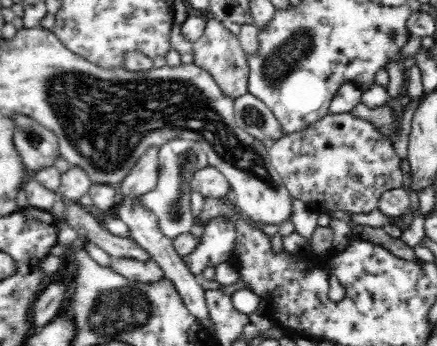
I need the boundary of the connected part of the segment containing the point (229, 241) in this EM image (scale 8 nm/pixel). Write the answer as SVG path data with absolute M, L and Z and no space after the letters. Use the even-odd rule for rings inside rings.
M215 218L210 221L195 249L181 257L189 272L197 277L207 267L218 266L220 263L229 262L228 254L235 241L235 226L225 218Z

